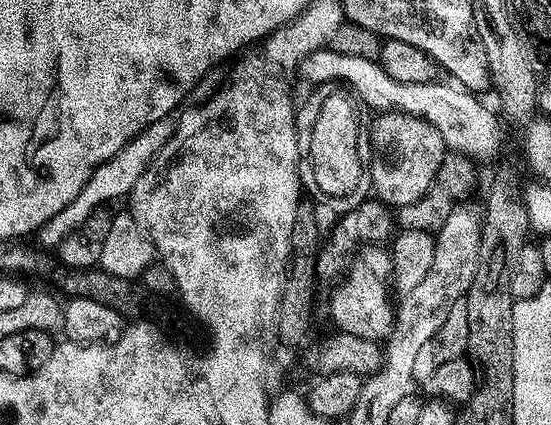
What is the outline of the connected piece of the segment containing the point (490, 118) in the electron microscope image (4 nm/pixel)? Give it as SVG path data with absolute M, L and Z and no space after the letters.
M331 47L312 52L307 58L316 61L316 73L305 76L307 82L317 85L322 82L346 81L358 93L357 100L376 113L401 112L428 121L440 132L445 146L453 152L464 153L479 161L494 158L500 149L502 137L497 114L494 111L493 114L475 98L477 96L471 90L463 86L437 80L430 83L398 82L379 62L359 58L358 55L344 55Z

